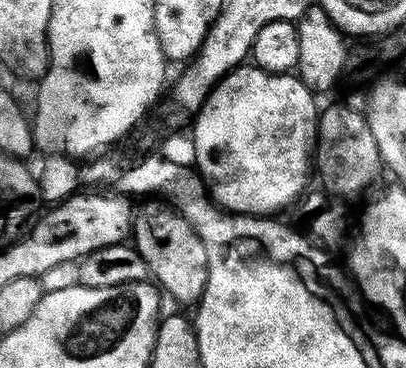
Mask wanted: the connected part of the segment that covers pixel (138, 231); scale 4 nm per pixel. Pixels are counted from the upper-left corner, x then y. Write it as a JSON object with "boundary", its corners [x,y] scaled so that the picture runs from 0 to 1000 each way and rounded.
{"boundary":[[[360,552],[350,571],[325,590],[325,663],[330,679],[355,704],[360,739],[429,818],[448,829],[485,832],[512,758],[512,693],[493,639],[441,579],[416,563],[387,568],[387,554]]]}

